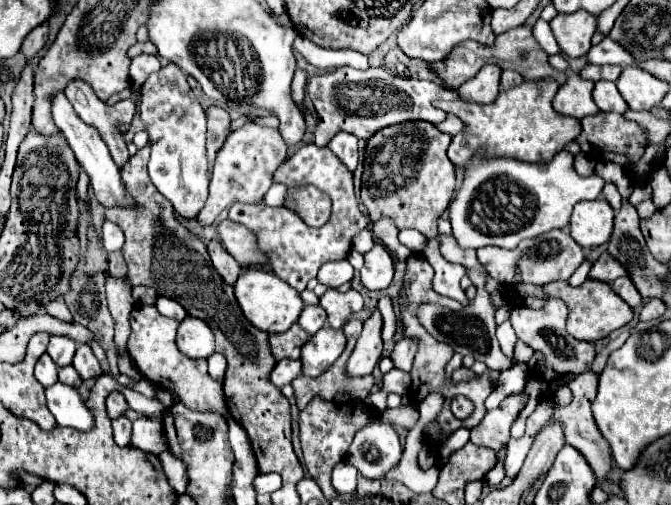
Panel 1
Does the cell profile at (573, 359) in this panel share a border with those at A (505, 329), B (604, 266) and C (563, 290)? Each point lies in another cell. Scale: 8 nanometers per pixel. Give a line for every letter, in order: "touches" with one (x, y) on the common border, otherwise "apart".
A: touches (513, 328)
B: apart
C: touches (565, 320)

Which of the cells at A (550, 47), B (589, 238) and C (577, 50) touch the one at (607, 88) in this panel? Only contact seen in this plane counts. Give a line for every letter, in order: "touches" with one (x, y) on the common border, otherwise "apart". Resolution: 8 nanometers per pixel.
A: apart
B: apart
C: apart

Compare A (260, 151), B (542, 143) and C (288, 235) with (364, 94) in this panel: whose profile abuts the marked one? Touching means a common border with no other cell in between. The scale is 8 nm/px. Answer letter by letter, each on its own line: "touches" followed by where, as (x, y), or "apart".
A: apart
B: touches (443, 100)
C: touches (319, 145)

